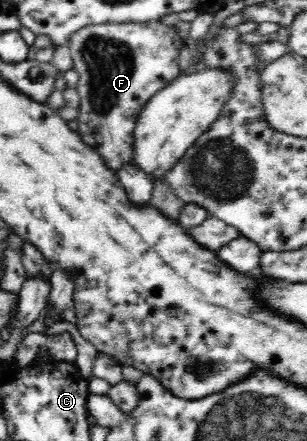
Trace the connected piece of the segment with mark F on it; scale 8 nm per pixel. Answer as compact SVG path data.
M158 20L144 24L105 24L102 26L86 26L70 37L68 46L73 58L74 70L79 75L77 84L80 96L79 107L73 115L77 118L77 133L83 141L90 145L102 157L112 173L124 168L132 161L132 144L134 144L134 124L146 103L162 88L170 86L173 80L182 73L179 66L179 52L185 41L174 27L166 26Z

